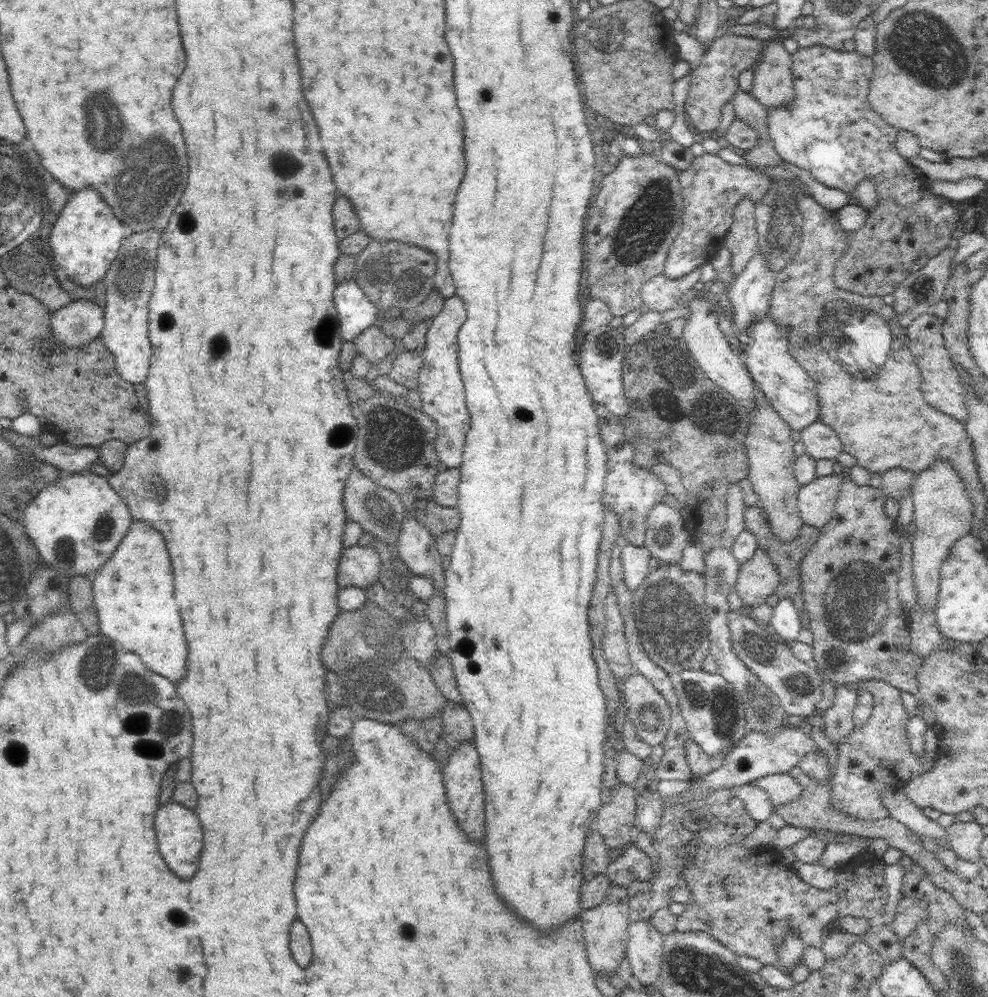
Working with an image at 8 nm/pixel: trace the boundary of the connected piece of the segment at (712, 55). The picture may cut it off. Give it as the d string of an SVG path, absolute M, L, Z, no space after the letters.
M727 34L711 42L709 50L699 58L699 64L695 70L691 70L691 82L689 82L689 94L685 98L685 116L691 126L695 126L703 136L707 136L711 130L719 126L721 118L721 106L731 104L735 90L739 90L739 76L745 70L753 70L757 60L761 58L761 52L765 50L767 42Z

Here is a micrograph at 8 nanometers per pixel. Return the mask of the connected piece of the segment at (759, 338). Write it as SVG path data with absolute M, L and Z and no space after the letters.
M769 312L757 318L751 328L741 336L739 354L747 366L757 390L769 400L777 416L789 424L791 432L805 430L813 422L819 422L819 396L815 382L809 380L809 374L799 366L799 362L787 350L787 330L777 326Z

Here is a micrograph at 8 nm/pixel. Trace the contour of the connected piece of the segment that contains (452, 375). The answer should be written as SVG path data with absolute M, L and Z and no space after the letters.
M451 296L443 302L441 312L431 320L431 326L425 336L423 348L423 364L419 368L419 400L421 412L433 418L437 424L437 438L435 438L435 452L443 464L443 468L459 468L463 460L463 446L467 432L471 428L471 418L467 414L465 404L465 388L461 380L461 370L457 362L457 332L467 318L467 308L459 296Z

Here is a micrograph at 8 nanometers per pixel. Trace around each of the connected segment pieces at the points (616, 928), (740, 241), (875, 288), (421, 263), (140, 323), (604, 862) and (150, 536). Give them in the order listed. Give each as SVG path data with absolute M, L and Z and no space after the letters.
M611 882L605 898L599 906L581 910L579 914L581 926L583 926L583 940L585 940L585 954L587 962L593 972L601 972L605 976L611 976L617 972L621 960L625 958L627 950L627 928L629 928L629 896L625 886L617 886Z
M741 200L733 210L733 224L723 238L725 248L731 252L729 268L733 278L737 278L747 262L759 252L759 236L755 224L755 204Z
M931 192L923 194L923 198L909 210L901 210L895 200L889 198L877 202L863 226L855 234L847 232L849 248L835 264L837 288L875 298L893 294L909 274L921 270L929 258L937 256L949 244L951 232L959 220L955 212L957 210L951 208L949 200L933 196Z
M369 240L365 250L355 258L355 270L353 278L375 308L395 306L401 312L415 310L435 288L433 254L429 254L427 248L413 244L397 244L397 240Z
M155 230L141 232L141 234L127 234L121 250L117 252L115 260L111 262L109 270L105 272L105 296L107 304L103 306L103 330L99 334L105 348L113 354L117 374L131 382L141 384L147 380L149 374L149 324L147 324L147 300L153 288L153 268L155 268L155 248L157 248L159 234Z
M591 830L585 838L585 852L581 860L583 880L593 880L595 876L603 876L611 860L613 860L613 852L605 846L603 836L597 830Z
M131 522L113 556L91 582L99 636L119 642L125 650L135 652L147 670L177 682L185 674L187 646L179 610L171 596L171 564L161 534L143 522Z

